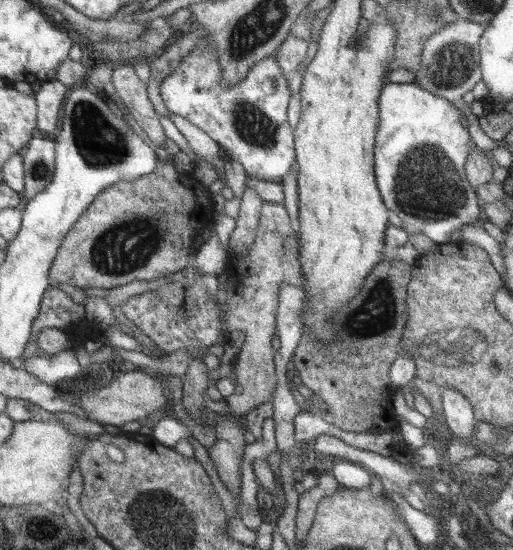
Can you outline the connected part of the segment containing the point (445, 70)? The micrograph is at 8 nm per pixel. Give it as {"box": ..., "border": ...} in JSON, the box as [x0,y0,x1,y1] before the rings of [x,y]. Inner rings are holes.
{"box":[413,19,485,113],"border":[[[458,19],[433,36],[428,38],[423,48],[423,59],[413,83],[443,98],[448,98],[452,105],[468,113],[468,105],[462,99],[465,93],[472,91],[478,81],[482,81],[482,70],[479,64],[480,38],[485,27],[473,21]]]}

